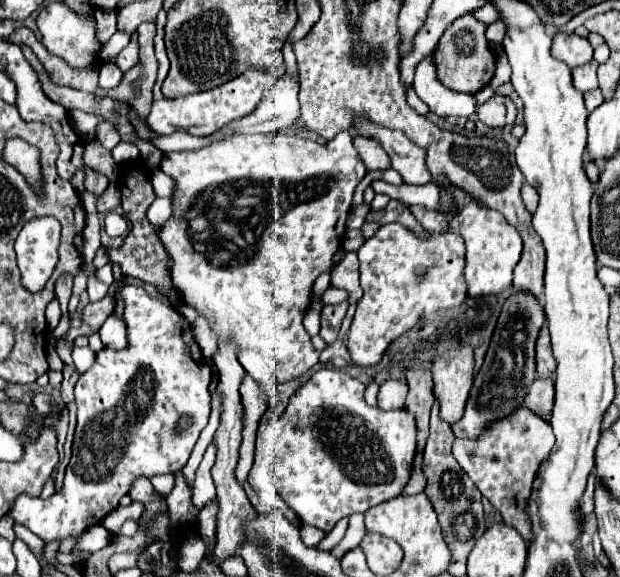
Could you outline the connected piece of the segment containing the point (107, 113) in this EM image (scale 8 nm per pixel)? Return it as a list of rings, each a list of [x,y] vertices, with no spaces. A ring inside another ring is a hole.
[[[25,45],[21,47],[21,51],[23,51],[25,59],[29,61],[29,65],[37,71],[39,81],[41,81],[41,87],[43,87],[45,95],[47,95],[51,101],[63,105],[67,111],[71,111],[71,109],[81,109],[81,111],[91,111],[93,115],[103,115],[103,117],[107,117],[107,121],[113,119],[113,107],[115,107],[113,99],[105,97],[105,99],[101,99],[101,103],[99,103],[99,99],[95,99],[93,95],[75,91],[75,89],[69,89],[69,87],[59,87],[59,85],[55,85],[55,83],[49,79],[47,71],[43,69],[41,61],[35,57],[35,53],[33,53],[29,47],[25,47]]]

